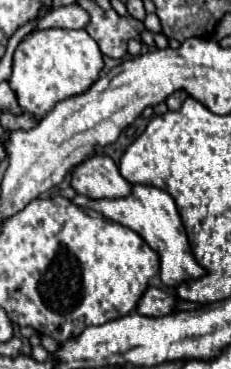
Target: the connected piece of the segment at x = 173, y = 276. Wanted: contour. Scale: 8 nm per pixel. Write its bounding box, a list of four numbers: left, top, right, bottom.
[72,184,205,288]

